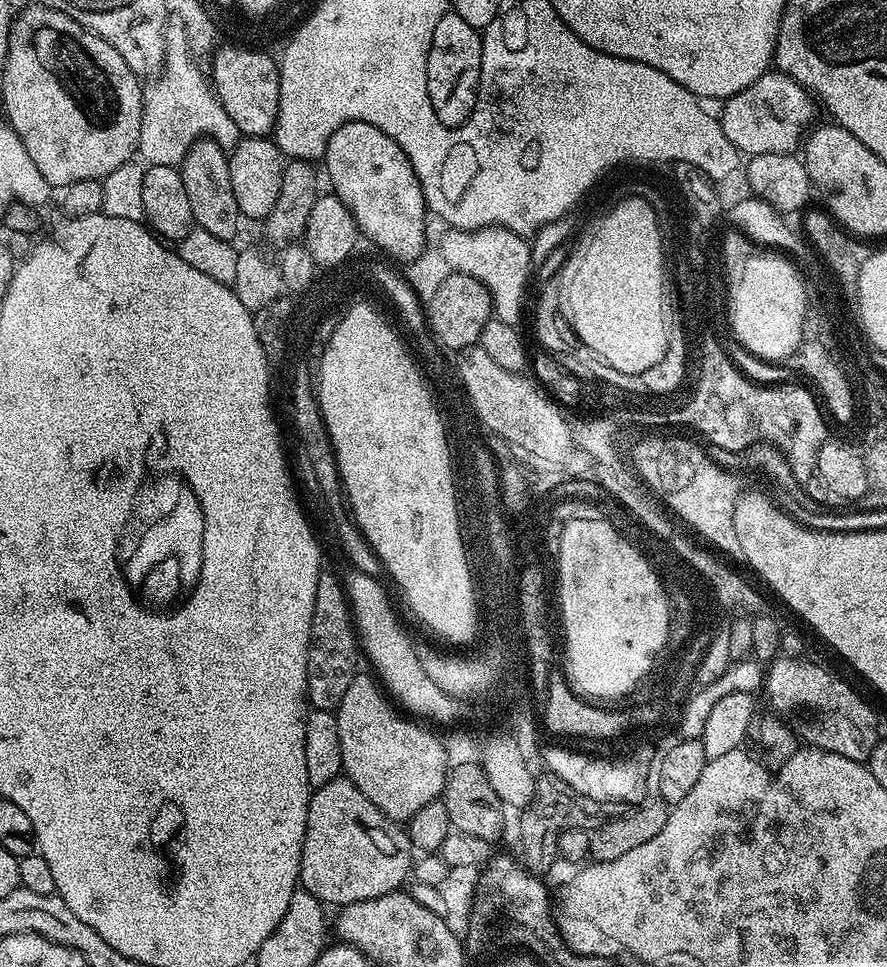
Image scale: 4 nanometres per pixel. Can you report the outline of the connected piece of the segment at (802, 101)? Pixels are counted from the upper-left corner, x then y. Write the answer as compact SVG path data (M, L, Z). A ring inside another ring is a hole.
M779 70L764 72L758 82L750 82L746 90L723 101L721 108L724 109L718 112L718 119L722 134L726 134L732 145L748 158L758 154L795 153L801 147L810 125L817 119L816 108L818 112L812 93Z

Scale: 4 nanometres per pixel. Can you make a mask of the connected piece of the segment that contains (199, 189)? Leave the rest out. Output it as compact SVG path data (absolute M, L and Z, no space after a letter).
M211 138L195 140L190 150L179 164L182 186L186 186L186 195L190 197L190 210L195 227L208 230L218 239L235 241L240 216L238 202L234 198L234 186L230 182L228 152Z

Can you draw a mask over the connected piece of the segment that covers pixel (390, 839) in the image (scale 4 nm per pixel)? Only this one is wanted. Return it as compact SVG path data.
M337 778L326 782L326 786L315 789L308 798L308 817L306 818L306 834L302 842L302 858L300 859L300 882L299 887L305 892L314 894L314 898L318 898L320 903L325 906L343 906L353 904L354 902L366 902L370 898L380 898L382 894L390 894L397 890L403 889L404 879L409 878L414 867L414 849L407 831L397 821L391 820L386 814L382 814L382 810L378 810L378 806L374 806L374 802L370 802L370 798L366 798L366 794L362 794L362 790L358 790L358 786L354 786L354 782L347 778Z

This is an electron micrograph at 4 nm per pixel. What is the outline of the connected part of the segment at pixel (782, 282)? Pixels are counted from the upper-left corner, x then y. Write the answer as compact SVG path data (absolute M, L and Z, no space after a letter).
M766 254L748 264L740 289L737 289L737 305L734 306L736 328L741 339L753 348L753 357L763 353L783 356L795 348L800 336L800 322L804 310L804 296L799 280L796 280L797 265L784 254Z

